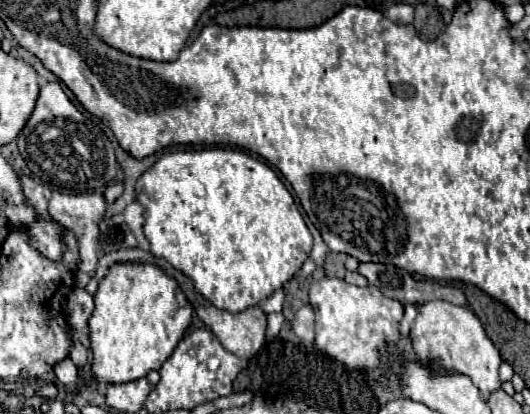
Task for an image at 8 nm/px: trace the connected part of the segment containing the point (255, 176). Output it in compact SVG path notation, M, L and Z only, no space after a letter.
M200 149L200 151L170 151L164 153L136 183L136 193L138 193L138 201L144 205L144 235L150 241L150 251L156 257L166 259L174 269L182 271L184 275L188 275L194 281L196 291L200 291L204 295L204 299L208 299L212 305L224 309L224 311L232 311L232 313L240 313L246 307L252 307L264 299L268 299L276 289L282 289L292 277L294 273L302 267L302 263L306 261L310 249L313 247L313 237L310 235L300 211L294 205L292 195L288 193L288 189L284 187L284 183L278 179L278 175L262 161L250 157L244 151L238 149Z

